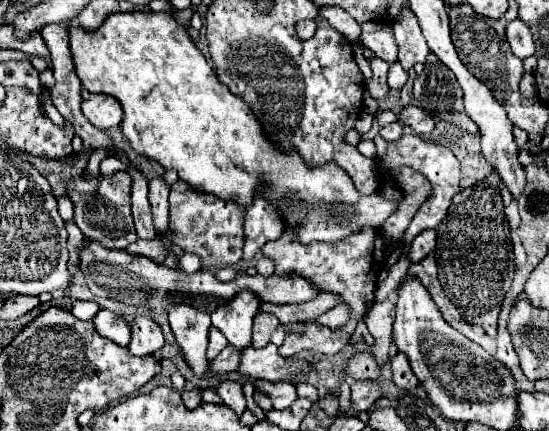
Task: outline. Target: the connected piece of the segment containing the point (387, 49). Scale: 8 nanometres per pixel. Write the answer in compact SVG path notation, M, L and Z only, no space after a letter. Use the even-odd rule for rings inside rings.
M384 25L380 31L374 31L374 33L362 33L360 41L376 57L380 57L388 63L394 63L398 59L398 45L396 45L396 39L394 39L390 25Z

